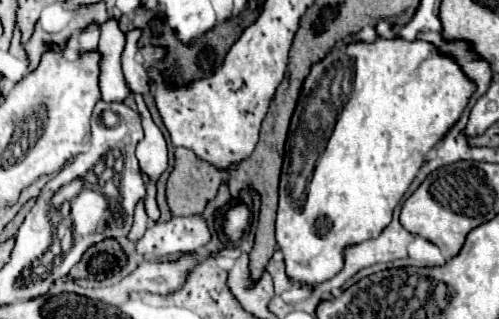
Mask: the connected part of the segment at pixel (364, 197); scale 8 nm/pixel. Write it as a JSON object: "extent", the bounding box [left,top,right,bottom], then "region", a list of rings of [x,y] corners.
{"extent":[276,36,476,286],"region":[[[376,36],[374,42],[364,42],[364,40],[356,40],[344,46],[342,56],[340,58],[328,58],[322,64],[314,66],[314,74],[308,74],[304,84],[302,84],[302,92],[300,98],[296,102],[292,120],[290,120],[290,130],[288,130],[288,138],[286,138],[286,146],[284,146],[284,164],[282,164],[282,172],[279,182],[279,200],[278,200],[278,216],[276,216],[276,242],[278,242],[278,250],[282,250],[284,254],[284,262],[286,262],[286,274],[292,280],[298,280],[302,284],[310,284],[316,286],[332,276],[336,276],[342,270],[342,252],[346,246],[350,244],[358,244],[370,238],[376,238],[392,220],[392,212],[396,208],[396,204],[402,200],[404,192],[408,190],[410,182],[416,178],[420,166],[424,164],[424,156],[428,150],[432,150],[438,140],[442,140],[446,136],[446,132],[450,130],[452,124],[458,122],[460,114],[464,112],[472,92],[476,90],[474,80],[470,80],[462,68],[458,66],[458,62],[446,54],[442,54],[434,44],[424,42],[424,40],[404,40],[400,36],[394,38],[382,38]]]}

